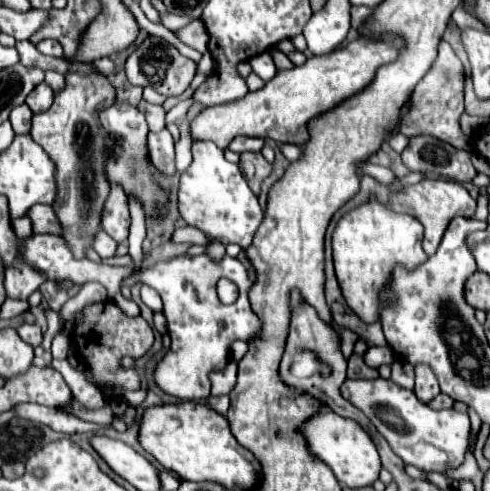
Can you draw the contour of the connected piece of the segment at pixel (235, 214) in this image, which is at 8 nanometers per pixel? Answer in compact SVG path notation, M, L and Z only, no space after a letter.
M193 141L193 163L181 175L179 211L189 225L201 229L223 245L237 243L243 249L251 245L253 235L257 233L257 227L263 219L259 201L249 189L239 167L229 163L223 157L223 149L211 141Z

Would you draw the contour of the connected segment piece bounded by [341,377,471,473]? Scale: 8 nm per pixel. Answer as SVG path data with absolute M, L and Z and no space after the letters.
M347 379L341 385L341 395L365 413L377 431L389 441L391 449L405 461L425 471L443 473L463 461L469 441L469 415L455 409L435 411L421 403L413 391L395 385L389 379Z

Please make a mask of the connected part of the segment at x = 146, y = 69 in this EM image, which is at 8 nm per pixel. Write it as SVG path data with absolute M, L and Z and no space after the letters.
M149 35L129 57L125 63L127 69L127 77L133 85L141 85L141 87L153 87L155 91L163 93L163 95L181 95L193 81L195 77L195 63L187 57L183 57L177 47L173 47L171 43L167 43L161 37Z

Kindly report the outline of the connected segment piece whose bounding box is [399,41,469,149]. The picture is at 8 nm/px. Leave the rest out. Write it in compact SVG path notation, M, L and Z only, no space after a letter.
M441 41L435 63L431 65L429 73L417 83L417 87L413 91L411 105L403 115L399 131L407 137L431 135L457 149L469 149L467 135L459 127L459 115L463 113L463 81L465 81L465 75L463 75L461 61L453 53L451 45L447 41Z

